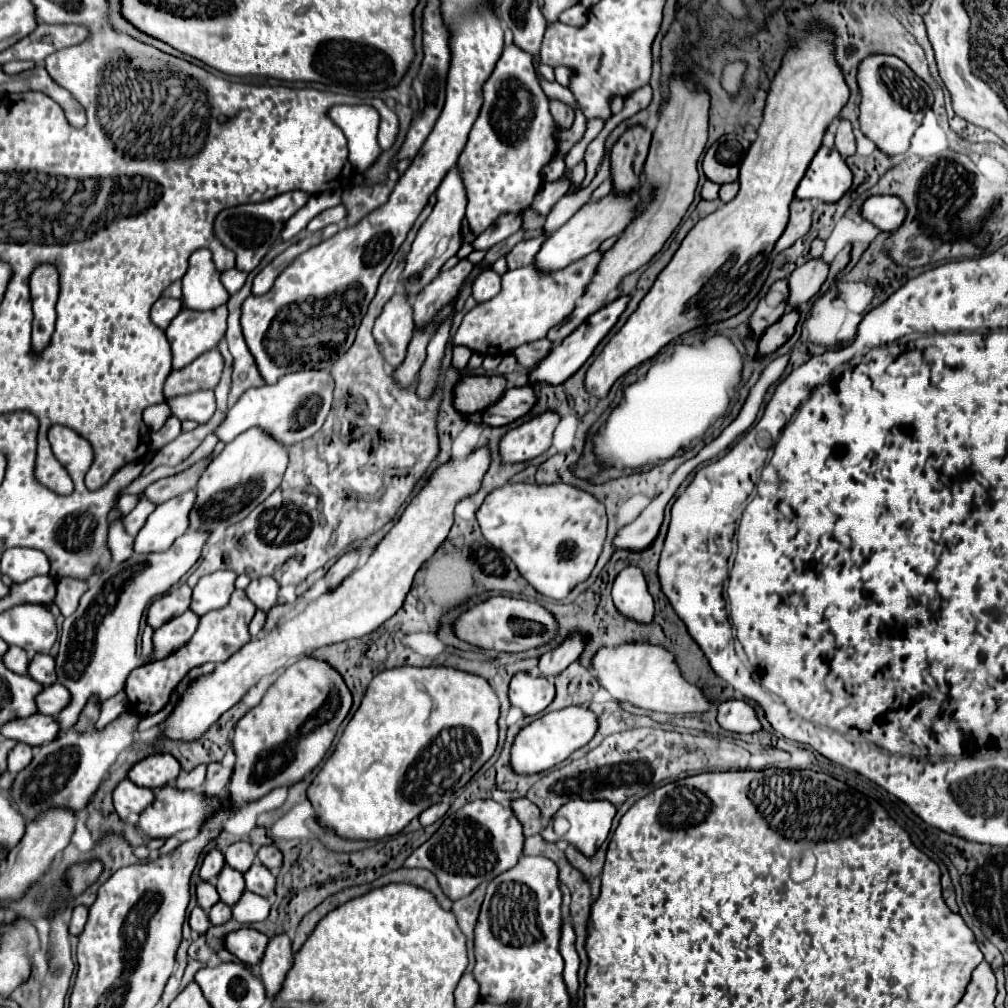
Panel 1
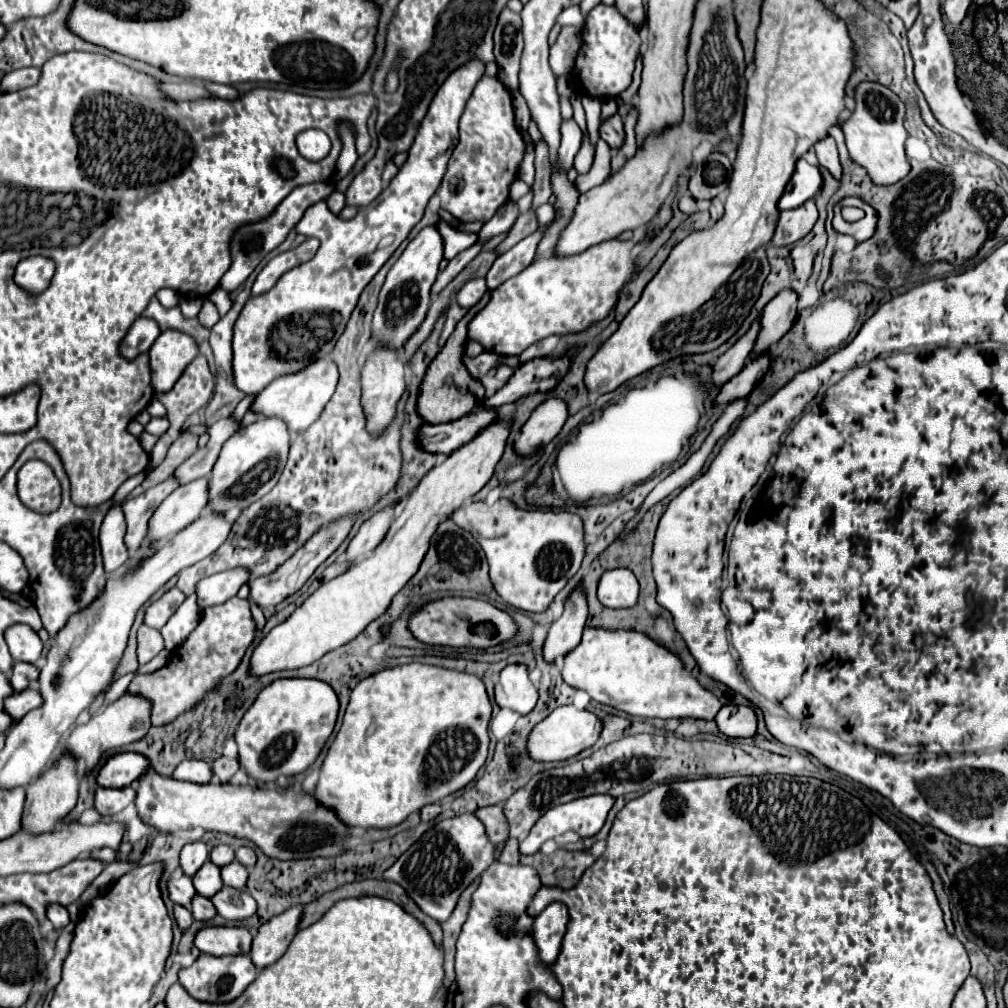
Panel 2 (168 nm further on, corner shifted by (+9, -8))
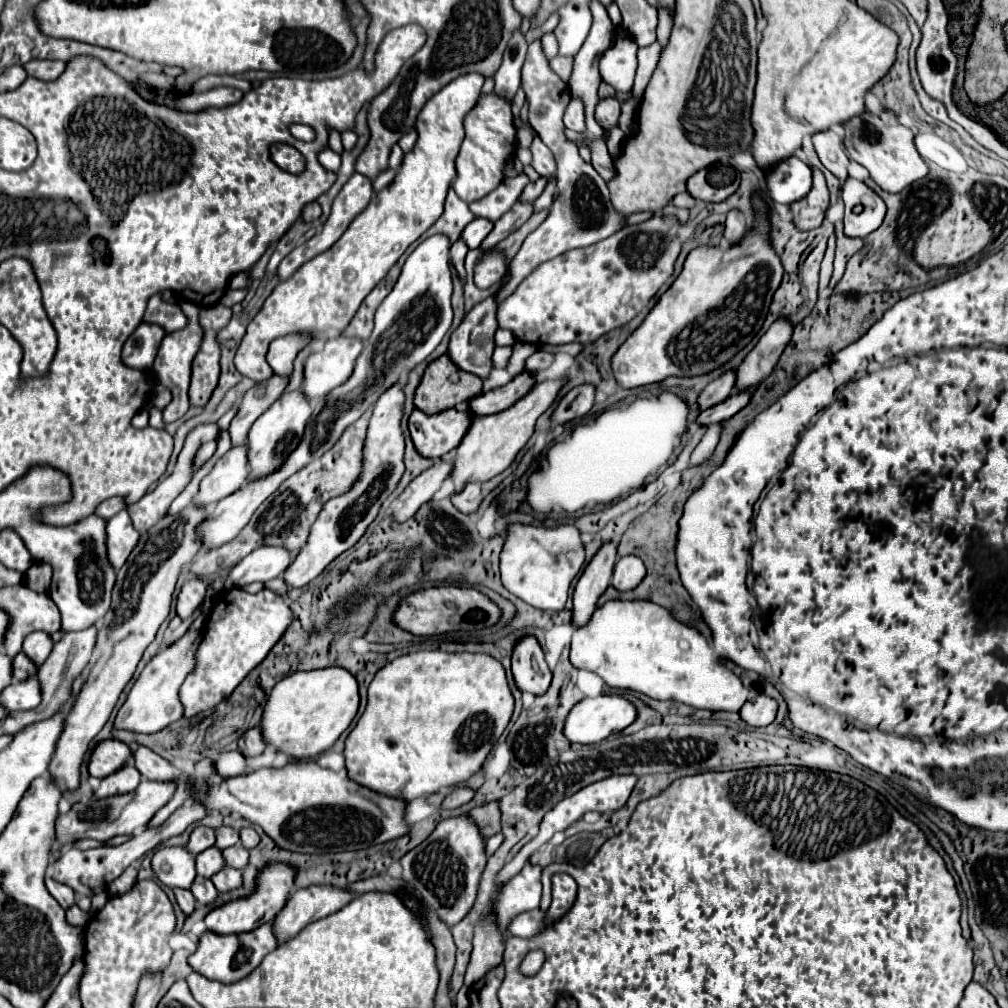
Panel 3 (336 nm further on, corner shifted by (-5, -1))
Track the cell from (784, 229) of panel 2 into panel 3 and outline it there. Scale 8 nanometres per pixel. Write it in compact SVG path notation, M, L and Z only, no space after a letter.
M814 168L814 186L810 190L808 196L804 196L802 200L790 204L790 212L792 212L792 222L798 230L814 230L822 224L824 214L828 210L828 188L826 188L826 180L824 174Z

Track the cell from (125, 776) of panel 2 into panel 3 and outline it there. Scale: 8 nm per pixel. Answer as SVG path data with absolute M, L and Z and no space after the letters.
M104 740L94 748L88 770L94 778L106 778L126 766L130 758L132 750L128 744L120 740Z

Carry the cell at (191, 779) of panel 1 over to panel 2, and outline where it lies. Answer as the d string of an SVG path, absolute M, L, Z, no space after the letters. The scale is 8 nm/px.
M184 761L176 767L174 779L180 779L180 781L192 781L192 783L208 783L212 781L212 765L206 763L206 761Z

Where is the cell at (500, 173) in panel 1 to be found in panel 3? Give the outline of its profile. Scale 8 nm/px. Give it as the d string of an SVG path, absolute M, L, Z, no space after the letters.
M496 92L482 94L476 106L466 114L464 128L466 138L456 158L458 178L454 182L456 194L468 204L482 200L492 190L496 190L504 180L504 168L516 154L516 128L512 124L510 100L502 100Z

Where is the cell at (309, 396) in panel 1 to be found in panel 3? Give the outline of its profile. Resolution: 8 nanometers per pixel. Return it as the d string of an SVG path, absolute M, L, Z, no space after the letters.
M328 338L326 344L318 352L312 352L304 362L302 394L308 400L318 400L344 384L350 378L360 352L362 342L358 338Z

